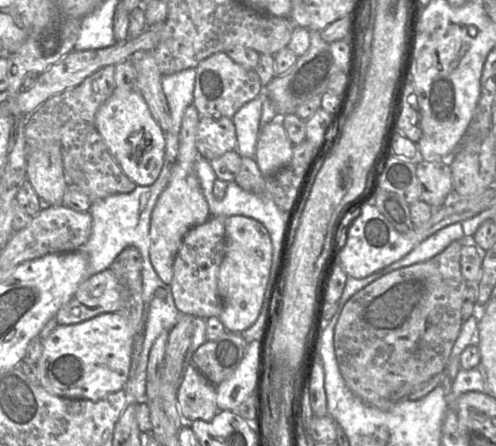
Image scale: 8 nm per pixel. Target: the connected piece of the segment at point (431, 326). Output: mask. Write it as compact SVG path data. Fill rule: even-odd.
M459 240L453 241L425 262L381 276L351 296L343 306L334 330L335 355L346 386L366 404L389 410L446 368L464 321L461 305L467 281L460 268L462 246Z

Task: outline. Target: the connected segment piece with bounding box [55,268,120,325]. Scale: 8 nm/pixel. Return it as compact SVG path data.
M110 268L87 277L73 297L57 311L55 317L60 325L79 323L104 312L120 311L118 281Z

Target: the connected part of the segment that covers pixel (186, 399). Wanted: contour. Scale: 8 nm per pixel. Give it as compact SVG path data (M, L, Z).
M189 363L177 389L178 409L185 421L210 421L219 412L215 385Z

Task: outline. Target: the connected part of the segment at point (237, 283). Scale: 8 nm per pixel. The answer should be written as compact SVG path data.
M242 215L225 218L226 252L218 274L218 292L223 301L219 319L230 332L242 332L258 319L272 265L273 245L270 234L259 221Z

